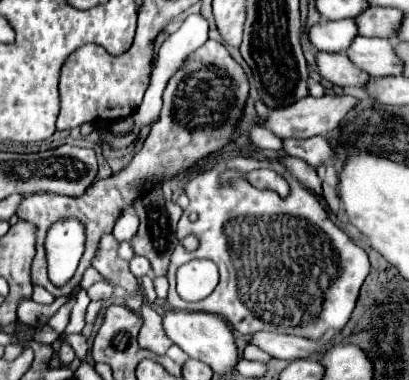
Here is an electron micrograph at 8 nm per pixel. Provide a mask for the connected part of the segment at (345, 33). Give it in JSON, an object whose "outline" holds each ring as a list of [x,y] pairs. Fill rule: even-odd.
{"outline":[[[321,19],[307,31],[307,37],[317,51],[337,51],[337,53],[343,53],[351,45],[355,35],[357,25],[353,19],[339,21]]]}

